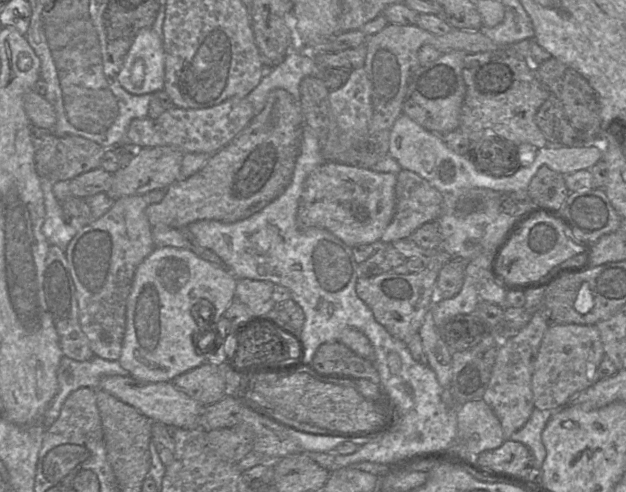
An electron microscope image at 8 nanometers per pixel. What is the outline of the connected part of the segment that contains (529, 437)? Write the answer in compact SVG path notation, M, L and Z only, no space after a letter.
M534 408L525 425L514 432L510 439L521 442L530 448L534 455L534 468L542 467L546 458L546 449L542 443L542 432L554 411L540 411Z

